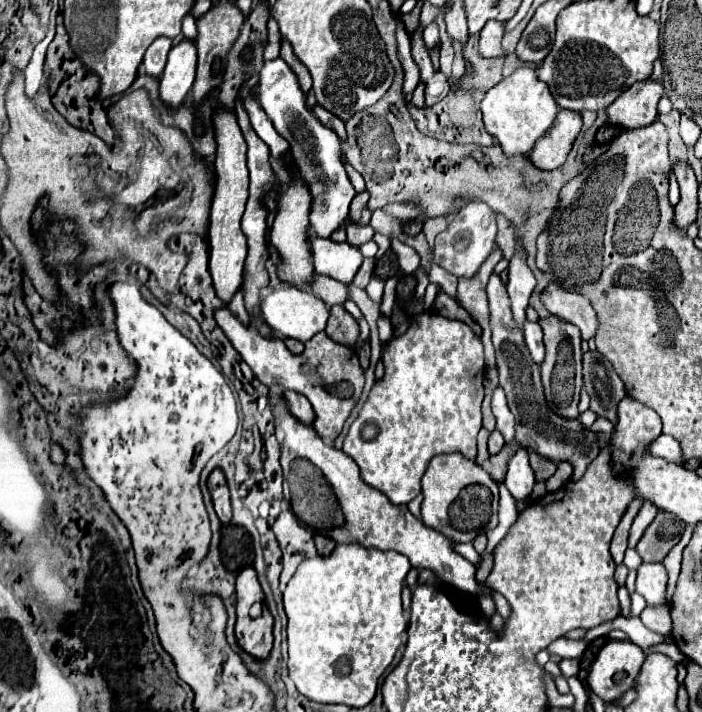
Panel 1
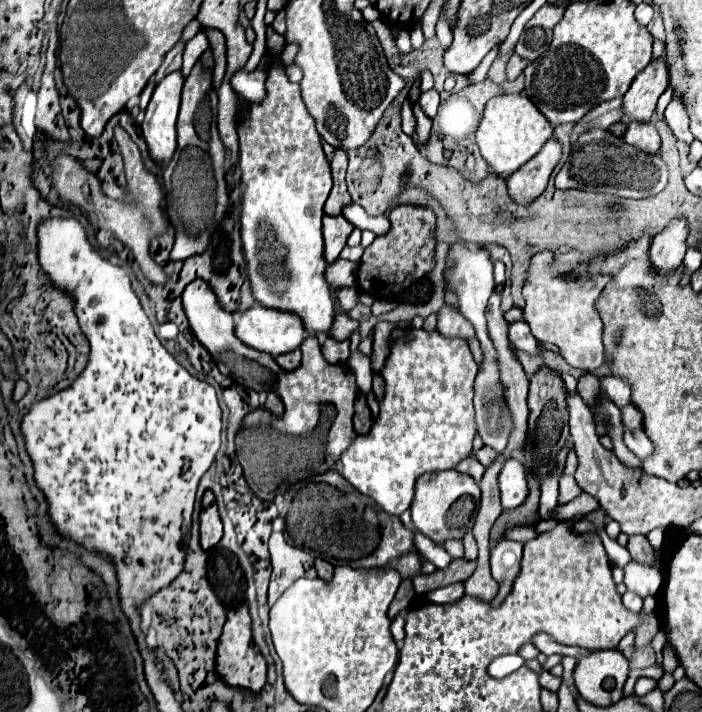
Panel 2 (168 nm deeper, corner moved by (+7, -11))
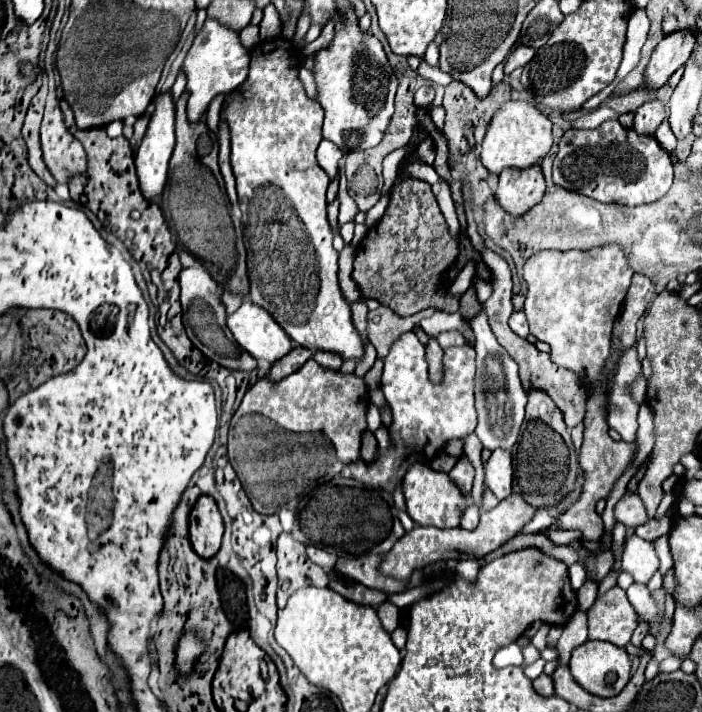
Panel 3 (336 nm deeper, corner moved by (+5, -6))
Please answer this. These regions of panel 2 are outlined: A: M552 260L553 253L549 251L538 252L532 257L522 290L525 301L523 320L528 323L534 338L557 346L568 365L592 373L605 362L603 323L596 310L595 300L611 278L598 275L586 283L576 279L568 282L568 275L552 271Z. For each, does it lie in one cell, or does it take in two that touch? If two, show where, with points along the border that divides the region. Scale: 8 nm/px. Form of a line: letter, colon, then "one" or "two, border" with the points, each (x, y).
A: one

